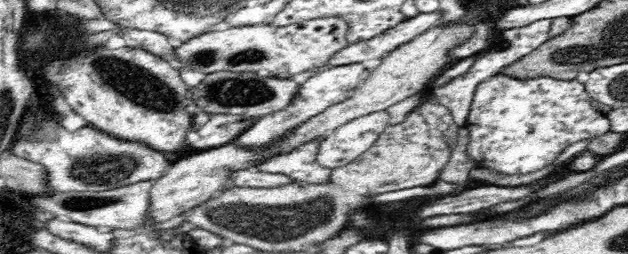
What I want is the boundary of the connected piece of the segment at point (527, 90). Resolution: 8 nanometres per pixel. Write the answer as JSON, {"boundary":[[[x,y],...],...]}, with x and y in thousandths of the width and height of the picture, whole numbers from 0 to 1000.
{"boundary":[[[793,291],[763,331],[742,472],[747,524],[744,598],[752,646],[780,665],[783,677],[828,689],[863,669],[881,646],[904,571],[920,563],[927,547],[960,535],[973,512],[967,457],[946,425],[944,398],[932,358],[932,335],[917,307],[815,307]]]}

